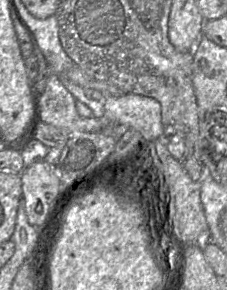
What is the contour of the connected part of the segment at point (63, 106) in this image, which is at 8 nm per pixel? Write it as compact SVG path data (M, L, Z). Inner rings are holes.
M51 72L40 97L41 121L61 130L67 130L80 116L76 109L76 98L64 87L59 76Z

